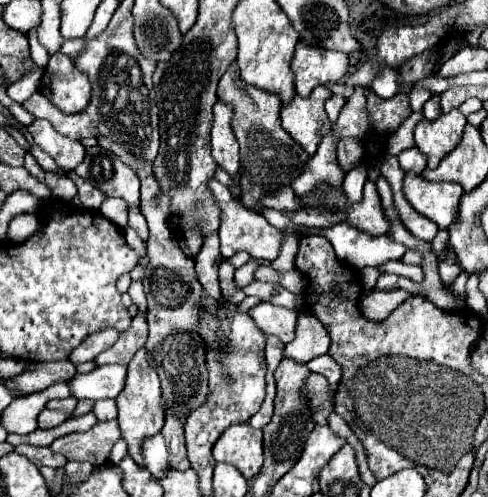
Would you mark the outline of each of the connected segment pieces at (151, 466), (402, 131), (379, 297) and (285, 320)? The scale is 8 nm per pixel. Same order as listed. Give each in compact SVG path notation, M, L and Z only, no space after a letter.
M156 434L150 440L144 440L144 448L142 448L144 464L150 470L150 474L156 476L158 480L164 478L164 476L168 476L168 472L172 470L170 462L168 462L168 454L170 452L168 452L168 448L164 444L162 434Z
M412 112L412 114L404 121L404 124L390 136L390 140L388 140L388 152L390 152L390 154L398 156L402 150L414 146L414 126L416 126L423 118L421 112Z
M404 290L368 292L360 300L360 312L364 316L368 316L372 322L384 322L406 298L408 298L408 294Z
M262 302L250 310L250 316L252 316L252 320L256 320L258 328L264 334L274 334L284 344L292 342L294 330L296 330L296 320L298 320L296 310L288 310L284 306L274 306L274 304Z

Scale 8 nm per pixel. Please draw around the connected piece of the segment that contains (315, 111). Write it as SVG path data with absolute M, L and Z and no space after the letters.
M316 86L308 98L294 96L294 100L282 108L280 118L284 130L312 156L324 134L332 130L332 122L324 112L324 102L332 94L324 86Z

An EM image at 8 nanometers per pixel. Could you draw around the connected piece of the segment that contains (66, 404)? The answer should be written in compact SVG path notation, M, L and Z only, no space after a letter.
M73 396L60 400L52 399L46 404L46 408L54 408L54 410L62 410L62 412L72 412L76 408L77 402L78 400Z

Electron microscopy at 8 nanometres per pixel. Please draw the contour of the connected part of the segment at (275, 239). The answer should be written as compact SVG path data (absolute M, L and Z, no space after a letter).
M212 180L212 194L216 196L216 202L220 204L220 208L224 208L224 216L220 216L220 218L222 218L222 224L220 224L220 230L218 230L222 256L224 256L224 258L230 258L230 256L234 256L236 252L244 250L244 252L248 252L252 258L262 258L262 260L270 260L270 262L276 260L278 254L280 254L282 242L284 242L284 234L282 234L278 228L270 226L264 216L260 216L260 214L256 214L256 212L248 212L238 200L232 198L230 190L228 190L224 184Z

